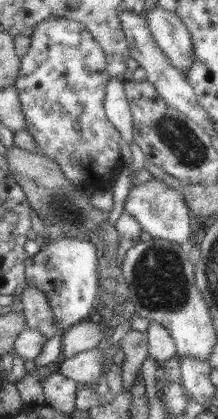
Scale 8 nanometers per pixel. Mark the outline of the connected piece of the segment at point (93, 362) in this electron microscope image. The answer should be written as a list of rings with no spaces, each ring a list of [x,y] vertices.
[[[98,349],[84,351],[71,357],[61,358],[57,371],[68,378],[74,378],[77,384],[95,384],[102,376],[104,353]]]

